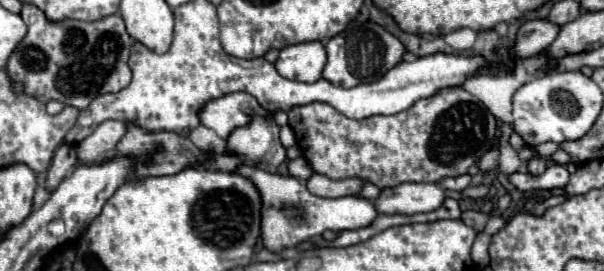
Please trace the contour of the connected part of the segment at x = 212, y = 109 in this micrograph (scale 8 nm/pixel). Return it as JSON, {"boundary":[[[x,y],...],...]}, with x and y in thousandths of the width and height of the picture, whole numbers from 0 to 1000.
{"boundary":[[[384,343],[384,351],[371,351],[364,365],[351,365],[351,380],[341,380],[331,402],[331,454],[338,469],[358,483],[358,498],[364,498],[368,513],[374,513],[384,476],[411,454],[414,424],[411,424],[411,402],[404,395],[407,380],[414,387],[414,424],[417,417],[444,424],[444,410],[434,402],[417,351]]]}

